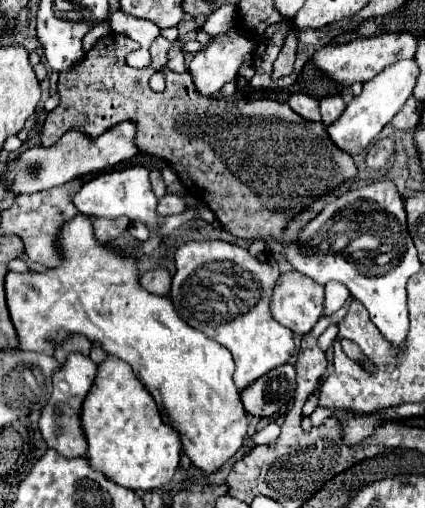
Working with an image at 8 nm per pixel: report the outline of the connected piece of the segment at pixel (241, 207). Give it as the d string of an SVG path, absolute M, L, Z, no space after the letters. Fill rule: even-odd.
M109 32L107 36L103 36L77 66L59 74L57 90L61 94L61 104L47 114L41 132L41 144L53 146L69 130L79 130L87 138L95 140L119 122L133 122L137 126L135 146L139 148L139 152L167 160L169 166L177 172L187 192L193 198L211 204L211 210L215 212L221 226L229 234L245 240L279 238L287 222L293 216L297 216L305 206L319 200L323 194L331 192L335 186L357 174L353 158L347 152L339 150L327 138L327 132L321 122L307 122L299 114L295 114L287 104L275 100L225 102L203 98L195 90L189 72L175 74L167 70L169 48L169 40L165 40L163 36L155 38L155 42L149 48L151 66L143 70L133 70L125 64L125 56L133 50L139 50L139 44L127 38L125 34ZM159 70L165 70L167 86L163 92L153 92L149 88L149 78Z

